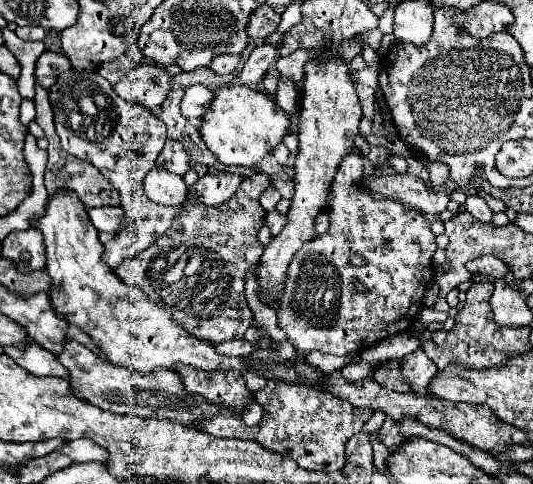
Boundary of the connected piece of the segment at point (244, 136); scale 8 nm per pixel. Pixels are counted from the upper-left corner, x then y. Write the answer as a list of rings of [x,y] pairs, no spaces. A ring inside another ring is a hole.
[[[230,85],[214,91],[212,107],[202,115],[200,135],[206,147],[222,165],[256,167],[290,131],[290,119],[266,93],[254,91],[246,85]]]

